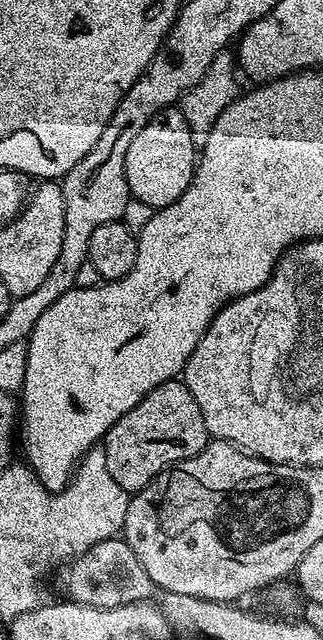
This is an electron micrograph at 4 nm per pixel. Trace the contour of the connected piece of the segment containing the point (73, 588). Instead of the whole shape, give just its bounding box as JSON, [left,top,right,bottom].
[58,536,157,608]

